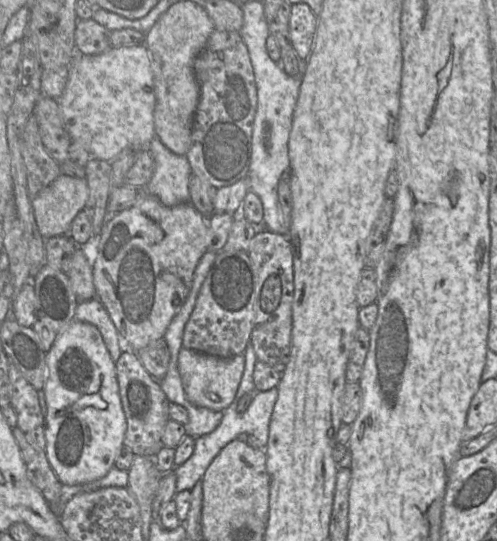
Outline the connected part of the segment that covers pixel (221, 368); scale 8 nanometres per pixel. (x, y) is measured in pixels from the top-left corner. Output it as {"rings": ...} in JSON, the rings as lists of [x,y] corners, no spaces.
{"rings":[[[182,347],[178,355],[178,370],[190,403],[198,407],[223,412],[233,402],[245,367],[244,354],[230,358],[207,355]]]}

